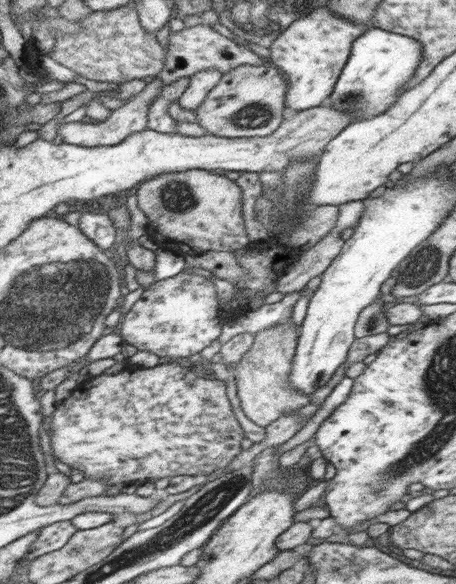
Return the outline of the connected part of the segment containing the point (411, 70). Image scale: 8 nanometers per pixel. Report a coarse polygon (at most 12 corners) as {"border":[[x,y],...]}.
{"border":[[368,29],[328,104],[355,122],[390,109],[421,64],[419,41]]}

